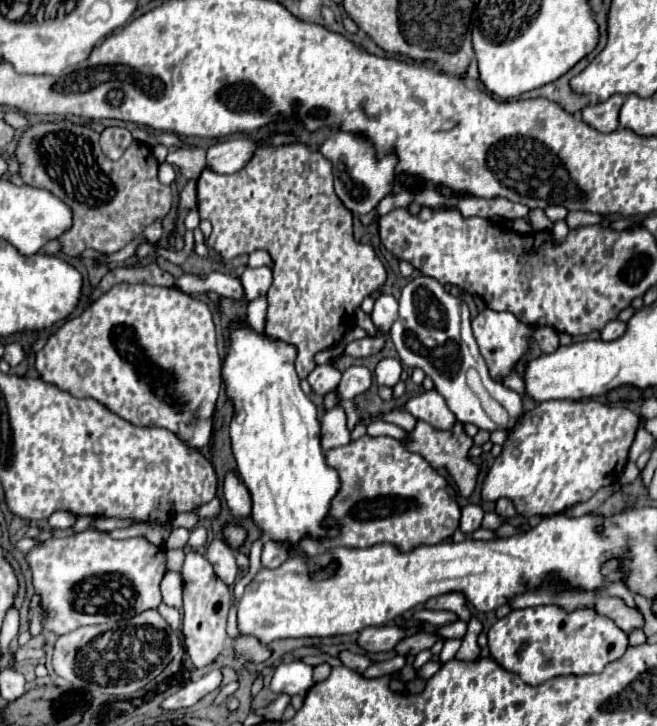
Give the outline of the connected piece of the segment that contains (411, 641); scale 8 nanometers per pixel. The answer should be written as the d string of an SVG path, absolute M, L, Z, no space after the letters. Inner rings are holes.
M413 634L413 636L407 636L407 638L399 640L397 646L395 646L395 652L401 654L401 656L415 656L415 654L419 654L425 648L431 648L437 640L441 640L441 636Z

